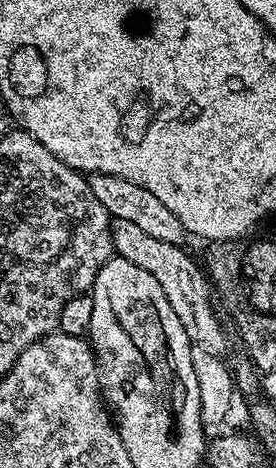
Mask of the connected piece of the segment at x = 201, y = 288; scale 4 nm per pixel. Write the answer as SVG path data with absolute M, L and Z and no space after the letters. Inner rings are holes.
M117 219L111 224L110 234L114 240L115 254L128 263L136 263L136 267L144 267L156 283L160 283L160 291L164 291L168 303L172 303L172 311L176 311L176 319L184 323L184 331L197 348L211 355L222 355L226 349L226 333L214 314L214 305L210 302L212 285L207 274L185 253L182 245L169 245L164 239L156 239L148 235L136 223L128 223L128 219Z

